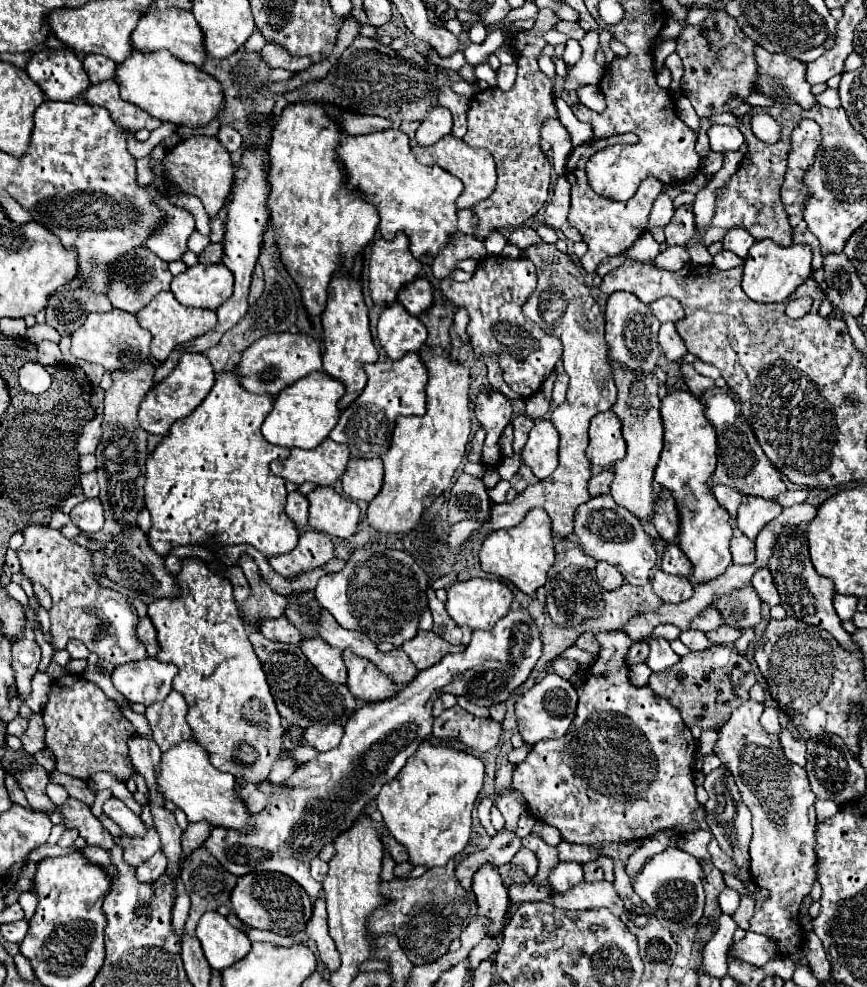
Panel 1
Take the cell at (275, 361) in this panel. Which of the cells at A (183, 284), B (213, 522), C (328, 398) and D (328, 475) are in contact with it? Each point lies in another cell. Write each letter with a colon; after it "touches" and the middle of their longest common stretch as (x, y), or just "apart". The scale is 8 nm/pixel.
A: apart
B: touches (250, 391)
C: touches (298, 380)
D: apart

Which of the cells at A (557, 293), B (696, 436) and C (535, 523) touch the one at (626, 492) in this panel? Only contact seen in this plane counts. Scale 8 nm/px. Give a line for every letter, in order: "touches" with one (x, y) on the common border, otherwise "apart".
A: touches (613, 381)
B: touches (662, 443)
C: apart

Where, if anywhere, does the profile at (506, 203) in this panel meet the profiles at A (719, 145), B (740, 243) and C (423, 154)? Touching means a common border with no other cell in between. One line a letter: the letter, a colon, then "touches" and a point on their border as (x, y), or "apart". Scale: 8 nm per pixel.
A: apart
B: apart
C: touches (494, 164)

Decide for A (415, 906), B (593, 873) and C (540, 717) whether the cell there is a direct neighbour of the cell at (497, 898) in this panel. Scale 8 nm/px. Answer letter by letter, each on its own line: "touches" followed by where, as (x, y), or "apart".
A: touches (475, 901)
B: apart
C: apart

